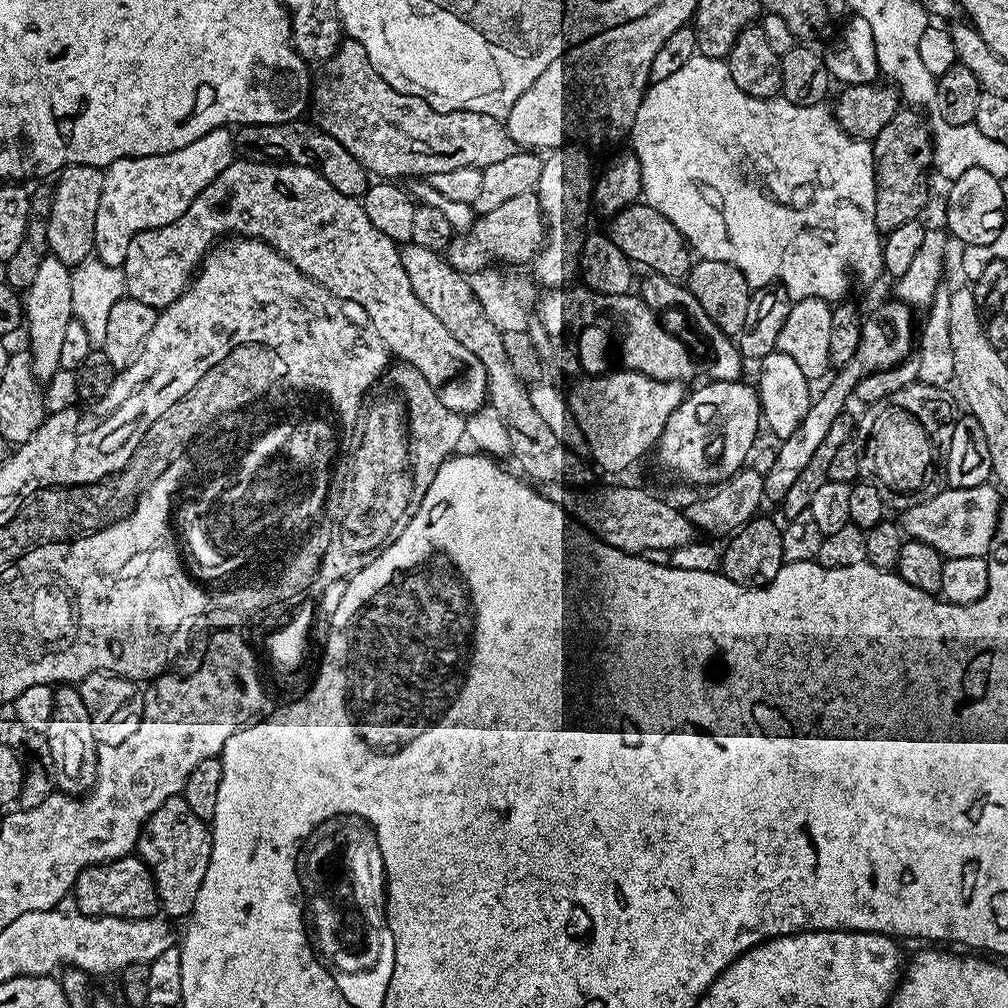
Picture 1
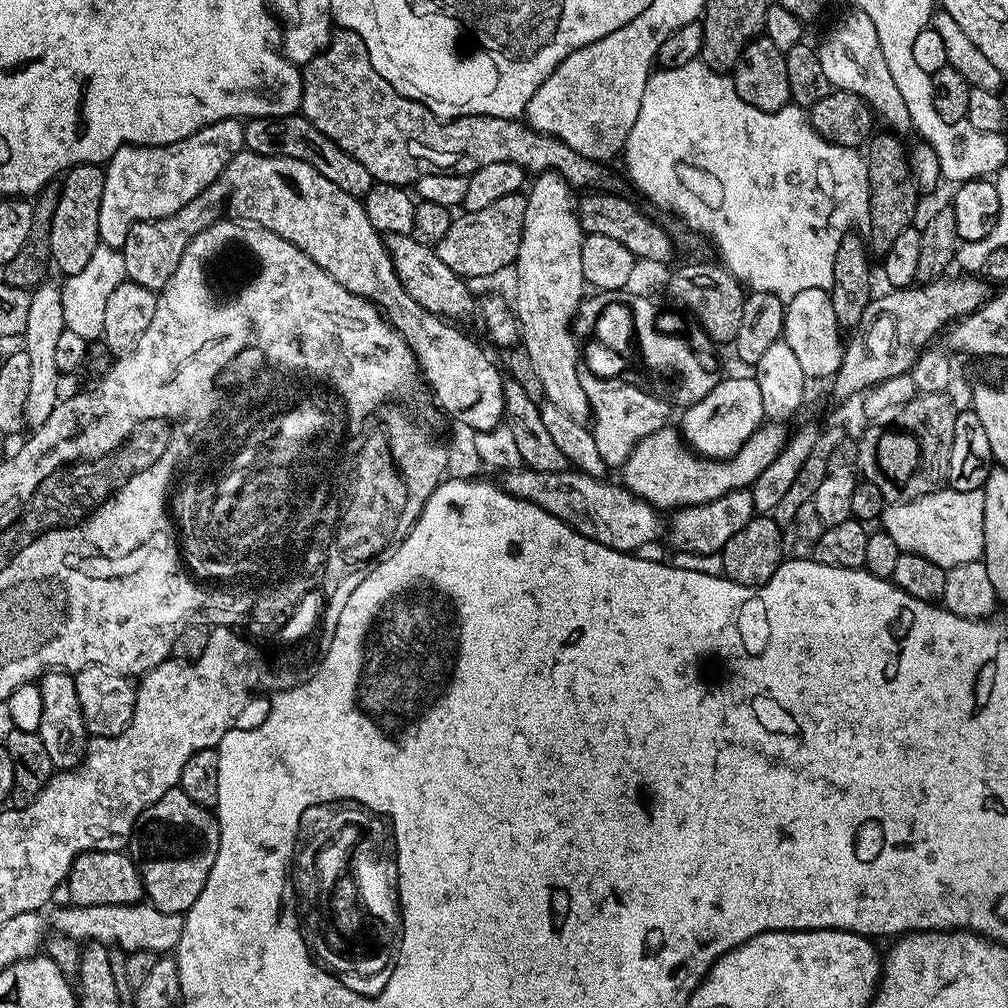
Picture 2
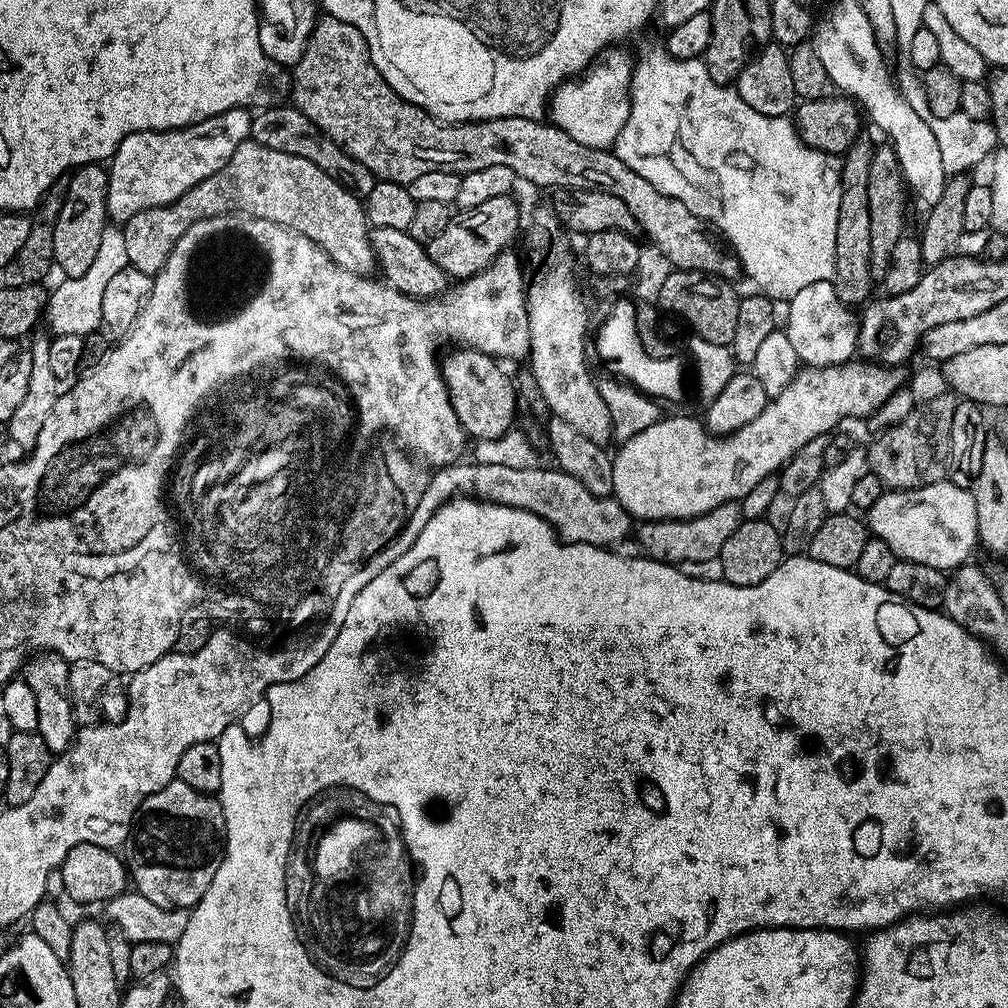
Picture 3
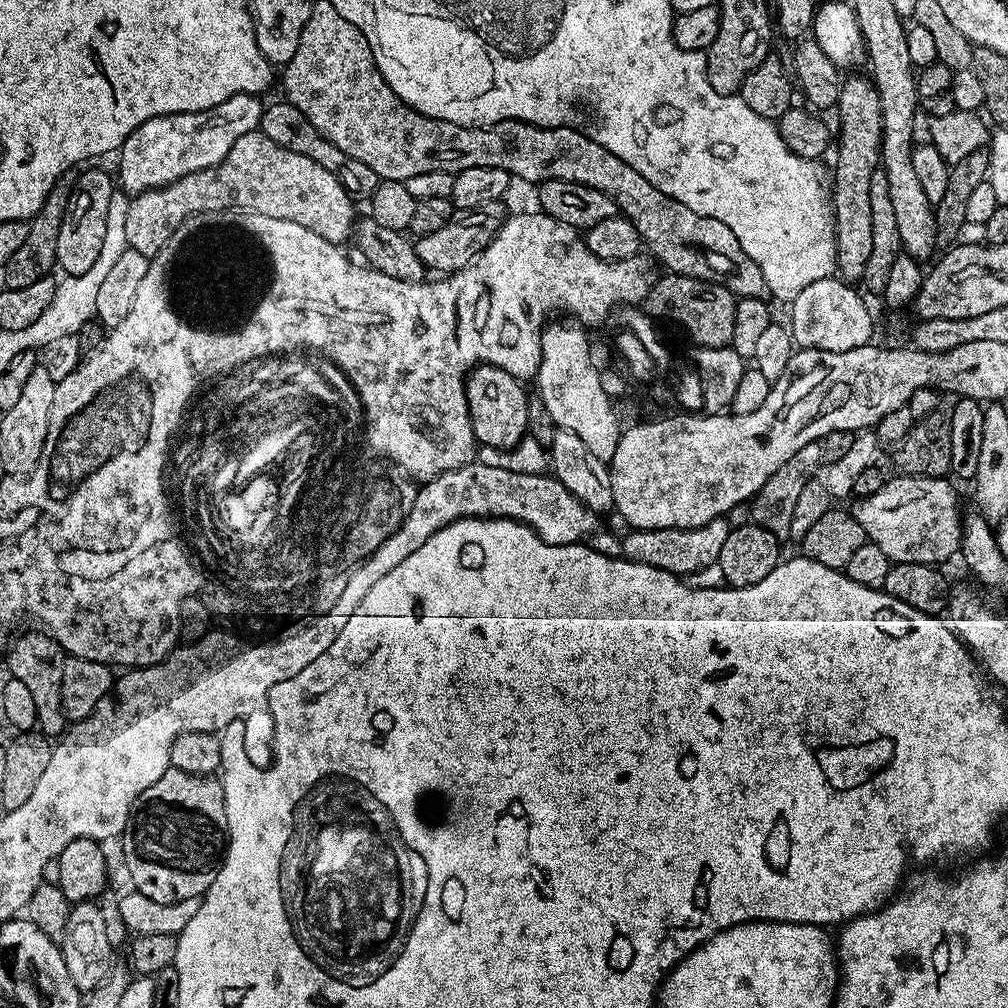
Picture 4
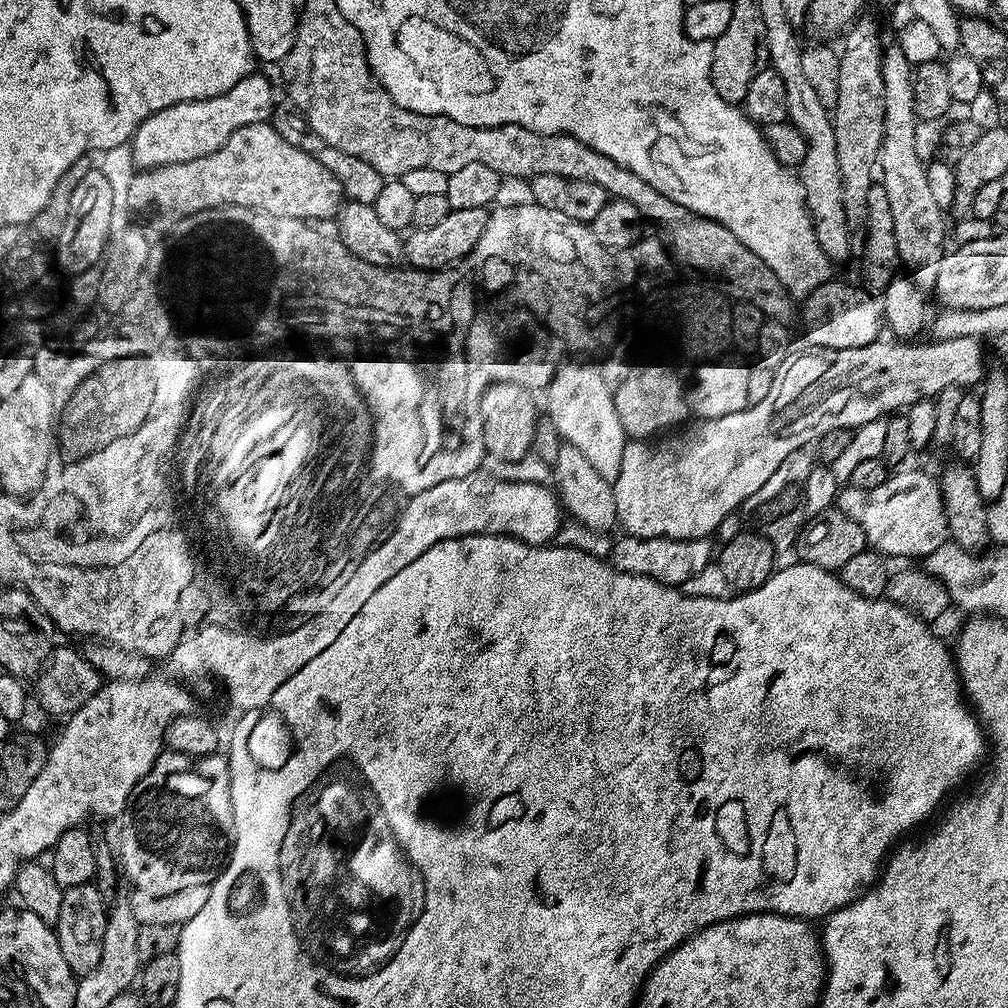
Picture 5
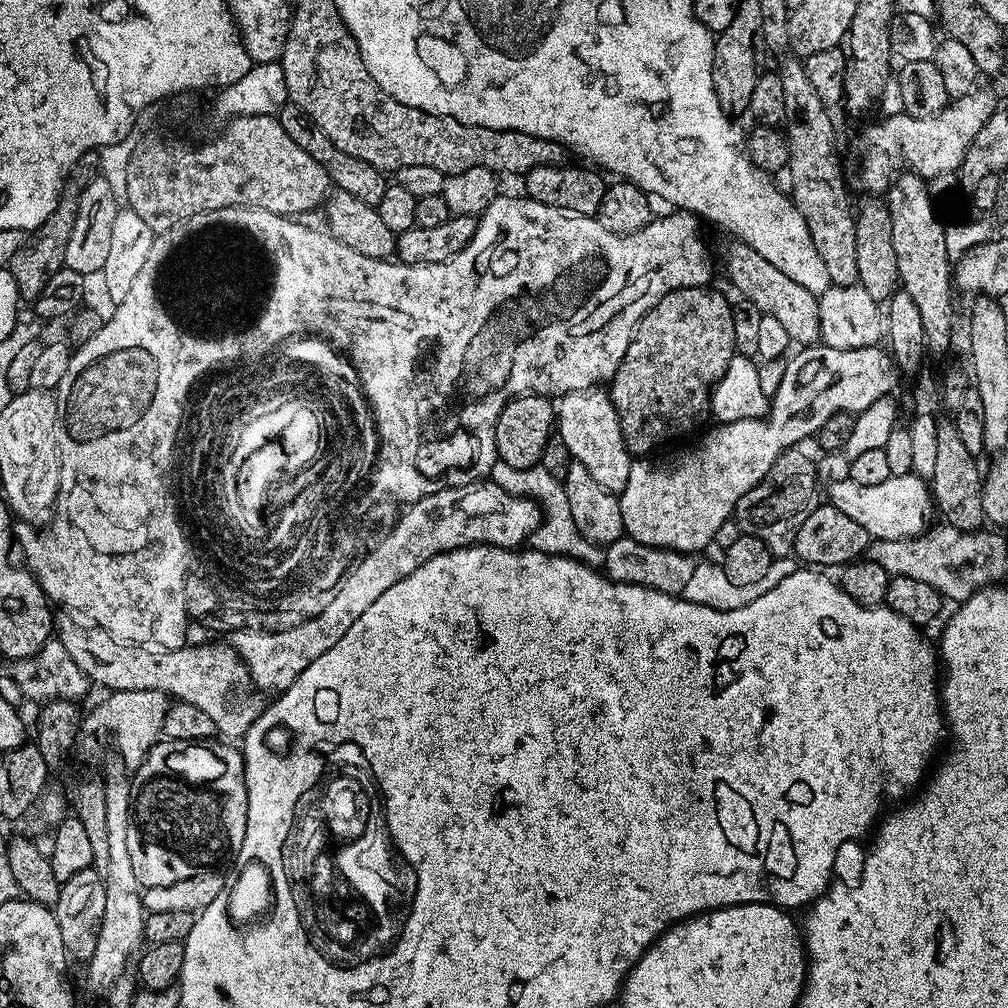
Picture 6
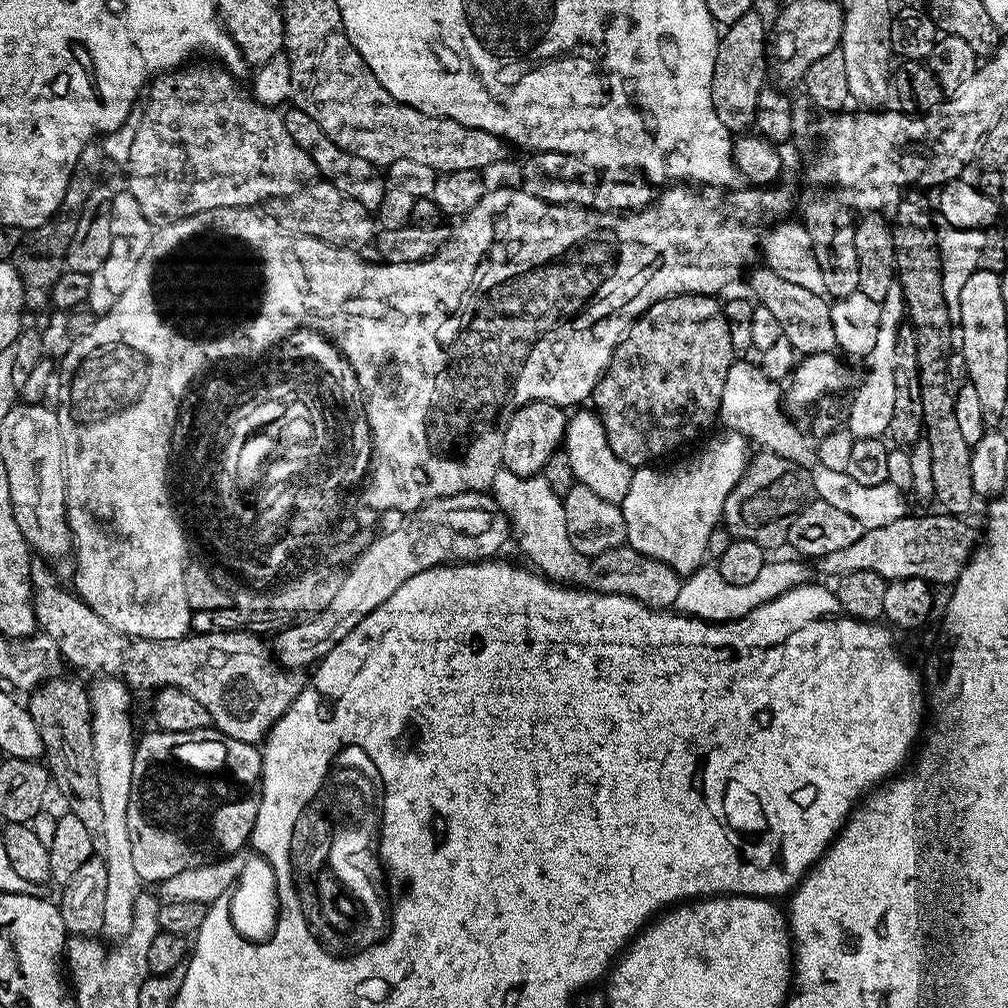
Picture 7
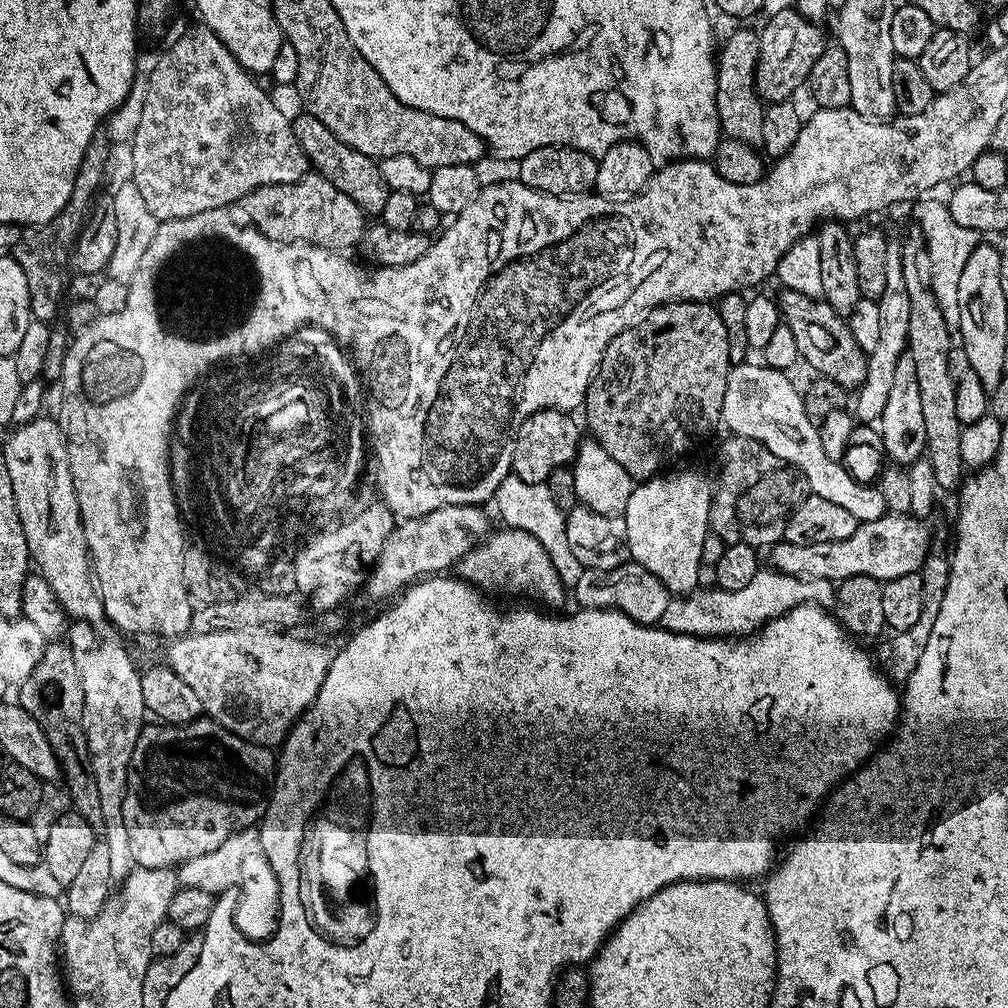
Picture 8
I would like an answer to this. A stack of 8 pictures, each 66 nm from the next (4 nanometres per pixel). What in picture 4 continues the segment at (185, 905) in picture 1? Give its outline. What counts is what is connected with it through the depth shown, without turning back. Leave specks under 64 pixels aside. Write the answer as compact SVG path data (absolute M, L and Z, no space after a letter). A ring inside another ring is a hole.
M169 767L166 774L162 774L162 778L158 778L158 782L154 782L154 786L150 786L147 790L142 790L142 794L138 794L138 798L132 804L132 813L128 816L128 826L122 833L122 841L124 840L124 864L128 867L128 872L132 876L136 876L132 880L131 887L135 891L141 892L148 898L152 898L155 903L173 904L178 900L186 898L194 898L195 896L203 897L208 891L212 880L216 877L216 872L220 865L224 863L224 854L228 847L228 823L226 822L226 806L224 805L224 785L215 775L211 776L195 776L194 774L186 774L182 770Z

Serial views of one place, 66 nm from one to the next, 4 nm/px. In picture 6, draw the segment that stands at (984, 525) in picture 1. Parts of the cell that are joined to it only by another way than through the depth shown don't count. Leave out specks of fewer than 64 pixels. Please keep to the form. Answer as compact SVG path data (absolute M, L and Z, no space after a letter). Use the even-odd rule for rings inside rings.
M915 473L892 476L875 486L861 486L853 480L834 483L828 490L828 502L842 514L849 515L876 540L898 540L914 537L927 525L926 517L932 514L929 485Z

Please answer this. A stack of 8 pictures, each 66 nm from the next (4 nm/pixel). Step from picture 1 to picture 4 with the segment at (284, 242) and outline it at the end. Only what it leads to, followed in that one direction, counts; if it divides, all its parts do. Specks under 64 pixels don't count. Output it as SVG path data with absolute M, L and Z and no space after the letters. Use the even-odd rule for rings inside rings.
M259 130L250 134L242 134L234 146L230 146L230 154L217 168L198 170L194 174L186 174L178 178L174 183L164 188L149 188L147 192L139 193L129 199L126 210L126 242L128 247L138 250L138 254L149 258L156 256L158 250L182 226L184 220L191 216L197 216L203 212L231 212L243 210L246 212L257 212L266 214L270 218L286 218L298 222L298 226L306 226L306 230L314 230L322 238L331 240L333 244L343 245L344 239L351 237L354 225L358 219L358 213L352 209L353 197L348 191L314 158L306 158L302 154L294 154L289 148L278 146L270 142ZM478 364L466 377L464 393L477 445L486 448L512 448L528 430L529 393L519 379L493 364Z

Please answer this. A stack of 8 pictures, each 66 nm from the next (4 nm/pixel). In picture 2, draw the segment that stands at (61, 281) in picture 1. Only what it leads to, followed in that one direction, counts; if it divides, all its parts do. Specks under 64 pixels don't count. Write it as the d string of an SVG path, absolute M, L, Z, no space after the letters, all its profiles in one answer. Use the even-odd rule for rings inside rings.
M45 282L32 292L30 314L26 318L26 330L22 337L22 351L30 354L30 395L26 398L26 414L24 423L35 430L50 418L50 414L62 399L60 380L62 374L55 364L58 337L65 332L64 315L62 314L62 294L57 285Z

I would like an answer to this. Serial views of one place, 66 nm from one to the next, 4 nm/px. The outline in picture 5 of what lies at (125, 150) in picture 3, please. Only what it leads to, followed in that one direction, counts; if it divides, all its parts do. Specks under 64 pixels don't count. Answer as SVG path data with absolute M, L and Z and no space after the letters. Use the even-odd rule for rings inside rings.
M249 74L242 78L242 82L237 82L235 86L230 86L221 96L215 96L209 100L187 100L181 104L170 106L166 110L158 110L150 118L146 118L136 127L136 133L130 141L132 148L132 160L137 165L137 169L161 168L174 162L190 162L194 158L206 158L214 154L234 134L234 130L242 130L242 126L254 126L271 121L272 112L276 109L278 97L272 89L272 84L264 76Z

